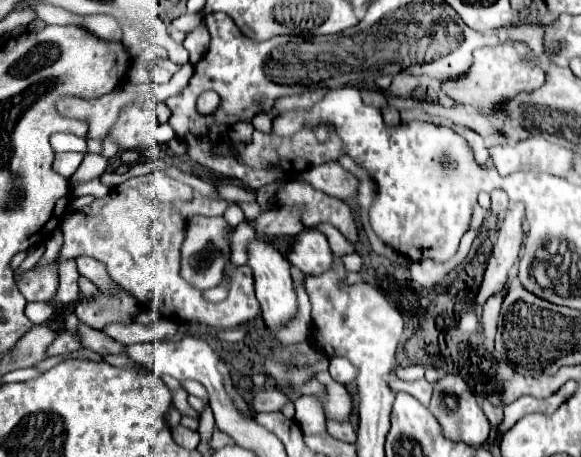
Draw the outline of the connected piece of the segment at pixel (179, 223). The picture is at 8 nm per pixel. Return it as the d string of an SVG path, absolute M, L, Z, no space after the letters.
M160 171L124 181L106 197L94 199L92 205L74 211L64 219L64 245L60 255L52 263L16 273L18 291L26 301L54 301L58 291L56 279L60 261L88 255L106 263L110 277L134 299L138 299L142 311L156 311L166 319L172 315L178 323L202 323L214 329L234 329L246 321L252 321L256 315L260 315L260 303L254 295L252 271L246 265L236 267L232 261L226 263L224 277L230 279L230 291L228 299L220 303L206 301L200 289L192 287L180 277L180 247L184 243L188 223L182 217L180 207L176 207L176 201L188 203L190 193L194 193L190 185L180 183Z

